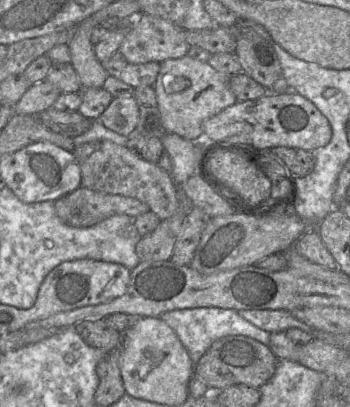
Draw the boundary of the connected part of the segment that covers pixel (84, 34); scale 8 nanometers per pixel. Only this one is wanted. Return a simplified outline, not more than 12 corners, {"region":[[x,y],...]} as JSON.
{"region":[[81,22],[69,43],[83,89],[101,88],[109,76],[90,41],[100,23]]}

